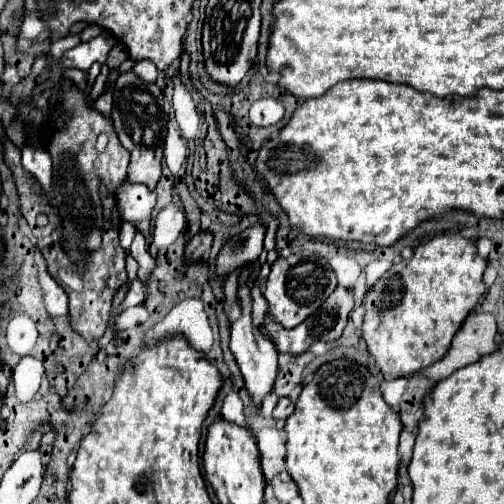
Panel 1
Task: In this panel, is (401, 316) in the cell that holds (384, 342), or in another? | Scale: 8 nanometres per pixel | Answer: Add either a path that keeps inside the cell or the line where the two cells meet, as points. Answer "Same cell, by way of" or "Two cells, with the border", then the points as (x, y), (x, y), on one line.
Same cell, by way of (383, 336)

